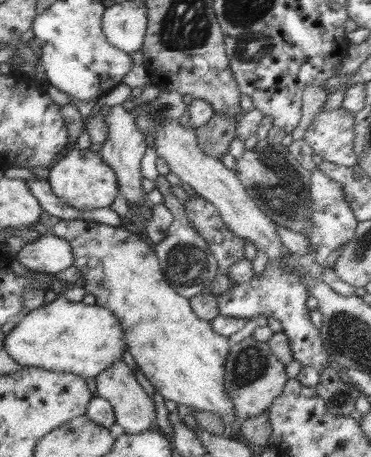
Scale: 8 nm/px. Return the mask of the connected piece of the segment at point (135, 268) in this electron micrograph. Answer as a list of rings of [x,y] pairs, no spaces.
[[[60,219],[57,224],[54,224],[54,227],[50,232],[54,233],[55,236],[58,236],[58,238],[62,238],[70,243],[70,247],[72,247],[72,255],[74,255],[74,259],[76,259],[73,267],[76,267],[79,272],[83,274],[83,288],[86,292],[90,292],[90,294],[95,296],[95,304],[112,311],[112,313],[116,315],[116,319],[120,321],[122,331],[124,331],[123,337],[127,344],[127,350],[129,350],[130,354],[134,357],[134,360],[138,365],[137,368],[142,370],[144,376],[150,380],[150,384],[154,386],[155,390],[162,394],[162,396],[167,400],[173,400],[177,404],[186,404],[189,408],[192,407],[202,412],[212,412],[212,414],[217,414],[219,417],[228,420],[228,430],[230,435],[236,435],[238,425],[234,424],[236,420],[235,414],[233,414],[233,404],[227,397],[227,392],[225,392],[224,380],[225,360],[232,345],[228,343],[229,337],[222,336],[214,332],[214,330],[212,330],[212,326],[210,326],[210,322],[204,321],[194,314],[189,303],[189,298],[180,296],[170,286],[170,283],[164,278],[164,275],[160,270],[160,264],[158,263],[158,259],[156,254],[154,254],[151,244],[147,243],[144,239],[139,238],[135,233],[129,232],[123,228],[114,228],[114,226],[106,226],[106,224],[96,224],[96,222],[88,222],[88,220]]]

